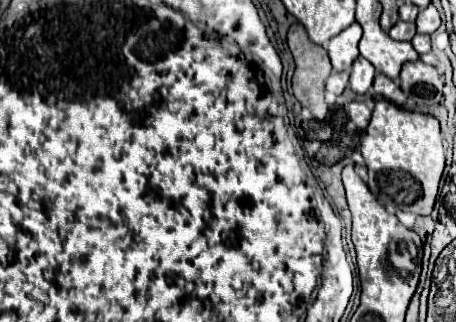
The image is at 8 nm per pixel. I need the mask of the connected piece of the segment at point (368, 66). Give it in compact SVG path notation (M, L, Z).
M357 58L353 62L353 72L351 72L351 90L357 94L365 94L371 86L373 86L373 78L375 78L375 68L369 60L365 58Z

